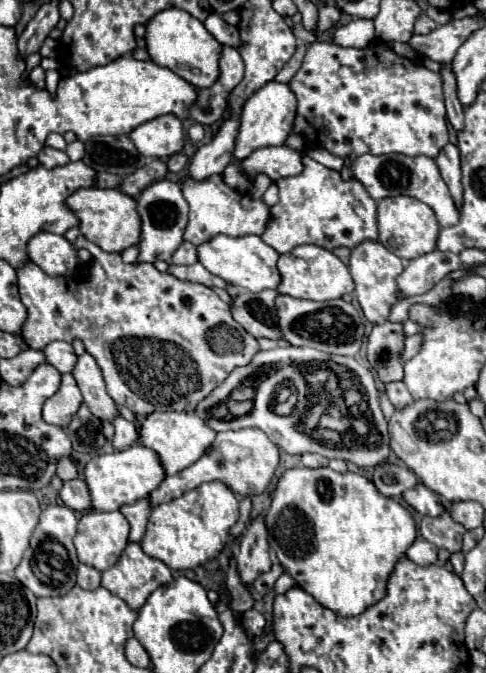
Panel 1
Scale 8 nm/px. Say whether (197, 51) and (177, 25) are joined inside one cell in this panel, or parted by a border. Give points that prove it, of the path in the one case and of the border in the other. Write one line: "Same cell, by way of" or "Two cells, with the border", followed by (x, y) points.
Same cell, by way of (187, 37)

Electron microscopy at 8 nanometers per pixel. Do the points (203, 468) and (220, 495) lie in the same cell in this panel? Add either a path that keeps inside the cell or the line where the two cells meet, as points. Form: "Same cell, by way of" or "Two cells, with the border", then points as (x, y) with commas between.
Two cells, with the border (161, 504), (170, 502), (182, 496), (185, 492), (194, 490), (201, 486), (201, 484), (212, 482), (213, 480), (224, 482), (240, 498)

